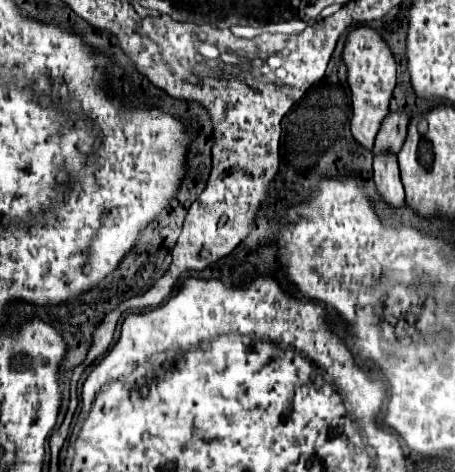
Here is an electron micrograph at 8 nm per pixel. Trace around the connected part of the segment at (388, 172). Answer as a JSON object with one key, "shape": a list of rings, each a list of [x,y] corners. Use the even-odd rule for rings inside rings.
{"shape":[[[385,150],[385,152],[379,152],[373,156],[373,180],[375,180],[377,192],[385,198],[385,202],[389,202],[393,206],[405,204],[397,156],[391,150]]]}

